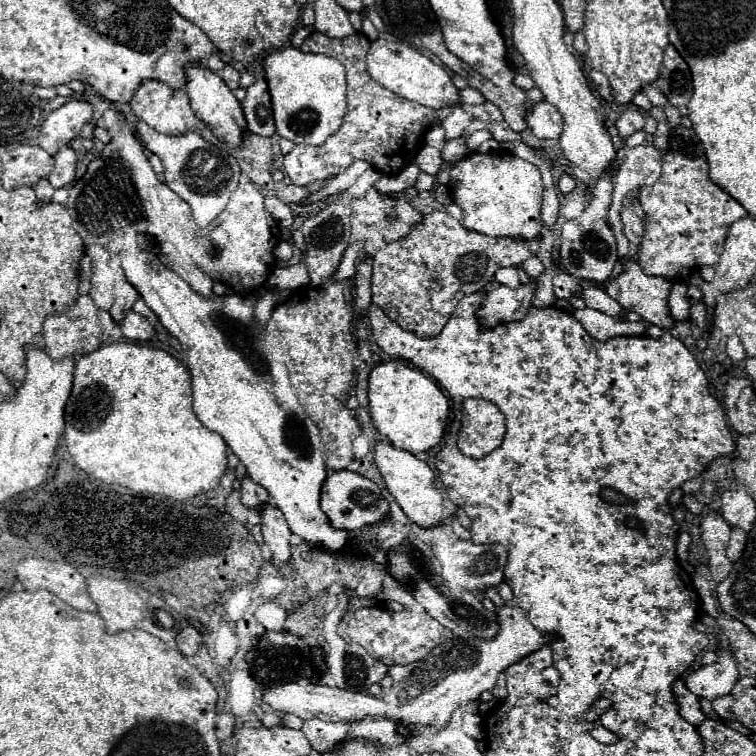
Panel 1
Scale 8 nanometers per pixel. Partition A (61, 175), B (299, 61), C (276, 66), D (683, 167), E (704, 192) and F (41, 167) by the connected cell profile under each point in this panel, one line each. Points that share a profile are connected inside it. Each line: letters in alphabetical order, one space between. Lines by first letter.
A
B C
D E
F

